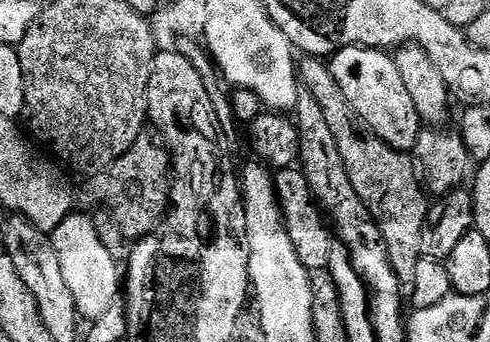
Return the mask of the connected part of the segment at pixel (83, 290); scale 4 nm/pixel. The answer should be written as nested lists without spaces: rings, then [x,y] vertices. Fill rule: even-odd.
[[[71,214],[64,222],[60,222],[60,226],[52,234],[52,239],[56,258],[60,258],[60,270],[64,273],[64,282],[68,282],[68,291],[72,294],[72,298],[76,298],[79,317],[86,319],[87,316],[87,321],[93,322],[100,318],[100,314],[108,310],[108,306],[119,301],[120,264],[112,258],[112,254],[108,254],[108,250],[104,250],[104,242],[100,242],[100,234],[96,234],[93,219],[89,215],[78,215]]]

